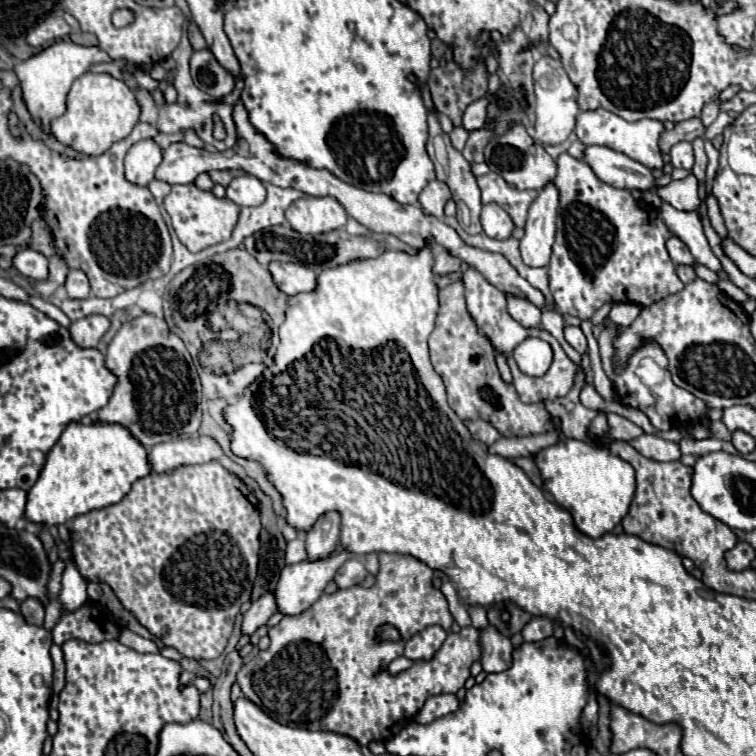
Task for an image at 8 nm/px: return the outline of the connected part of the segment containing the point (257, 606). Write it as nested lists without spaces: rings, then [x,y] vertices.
[[[267,591],[243,615],[243,633],[247,633],[247,635],[255,633],[257,627],[265,625],[275,611],[277,611],[275,609],[275,593],[273,591]]]

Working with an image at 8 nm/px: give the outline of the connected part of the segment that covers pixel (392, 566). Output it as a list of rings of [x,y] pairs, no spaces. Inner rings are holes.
[[[379,553],[379,565],[377,583],[371,589],[355,585],[351,589],[337,589],[331,595],[323,593],[319,601],[315,601],[311,609],[299,613],[299,617],[283,617],[275,627],[271,627],[269,649],[259,651],[241,667],[237,675],[243,695],[259,705],[269,717],[289,727],[335,731],[353,737],[361,745],[369,745],[371,741],[387,741],[389,737],[395,737],[395,733],[413,721],[427,697],[439,693],[457,693],[471,675],[469,669],[473,661],[481,657],[479,631],[475,627],[465,627],[459,633],[449,633],[437,655],[433,655],[429,661],[415,661],[409,669],[391,675],[387,667],[393,659],[403,655],[403,645],[407,639],[429,625],[449,627],[453,617],[443,593],[431,585],[433,569],[423,565],[423,561],[411,555]],[[381,625],[393,625],[399,631],[401,641],[379,639],[377,629]]]

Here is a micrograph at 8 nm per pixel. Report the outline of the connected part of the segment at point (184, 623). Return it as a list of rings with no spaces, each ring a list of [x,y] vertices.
[[[209,461],[203,465],[181,465],[179,469],[173,469],[171,473],[155,473],[153,471],[147,477],[135,481],[131,491],[119,503],[103,507],[103,509],[93,509],[91,513],[83,513],[83,515],[75,517],[69,527],[71,527],[69,531],[71,531],[71,541],[73,541],[73,555],[75,555],[79,573],[89,581],[105,581],[113,589],[117,599],[123,603],[123,607],[127,611],[131,611],[137,617],[137,621],[149,629],[151,635],[159,637],[159,641],[163,645],[175,647],[183,657],[191,657],[197,661],[199,659],[217,659],[223,653],[223,649],[231,637],[235,617],[237,617],[241,605],[245,601],[249,601],[249,597],[251,597],[251,589],[253,589],[253,583],[257,577],[257,565],[259,565],[261,521],[259,521],[257,497],[239,477],[229,473],[217,461]]]

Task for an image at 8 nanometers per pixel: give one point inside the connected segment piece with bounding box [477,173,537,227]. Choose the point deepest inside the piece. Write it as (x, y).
(493, 189)

